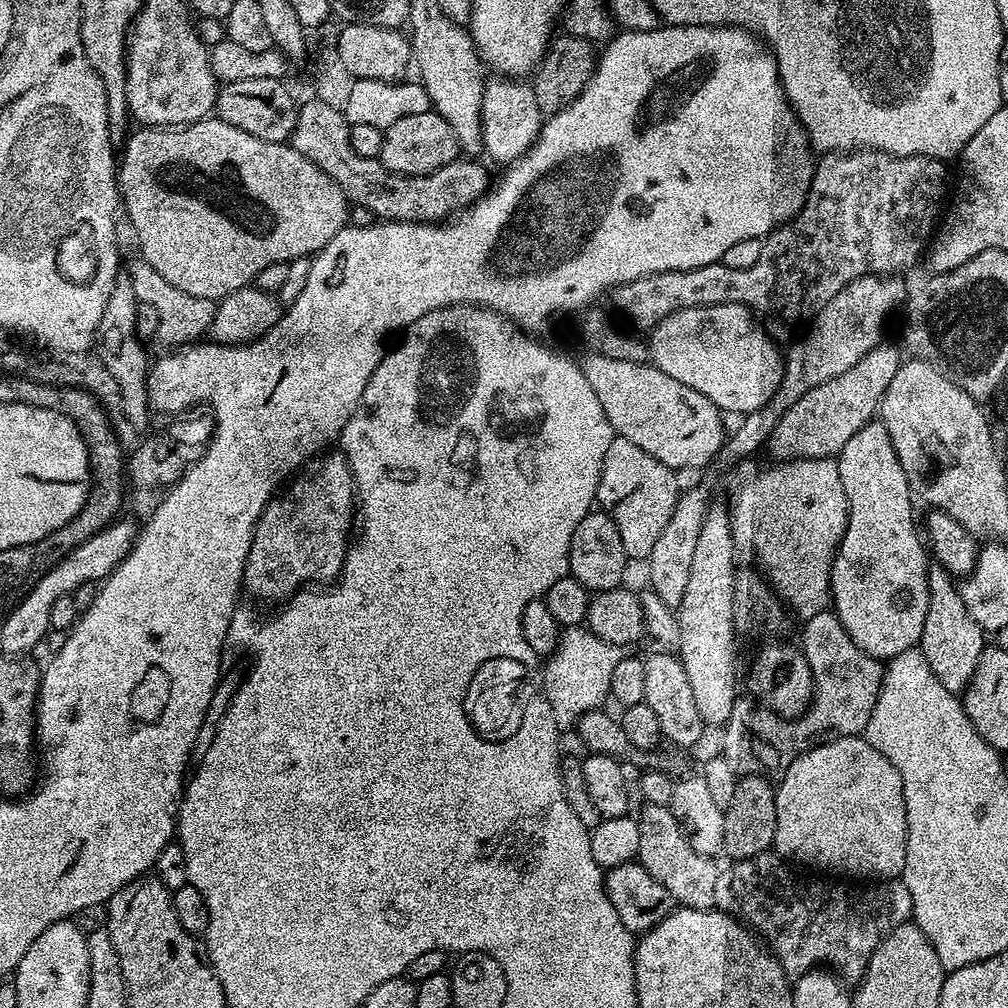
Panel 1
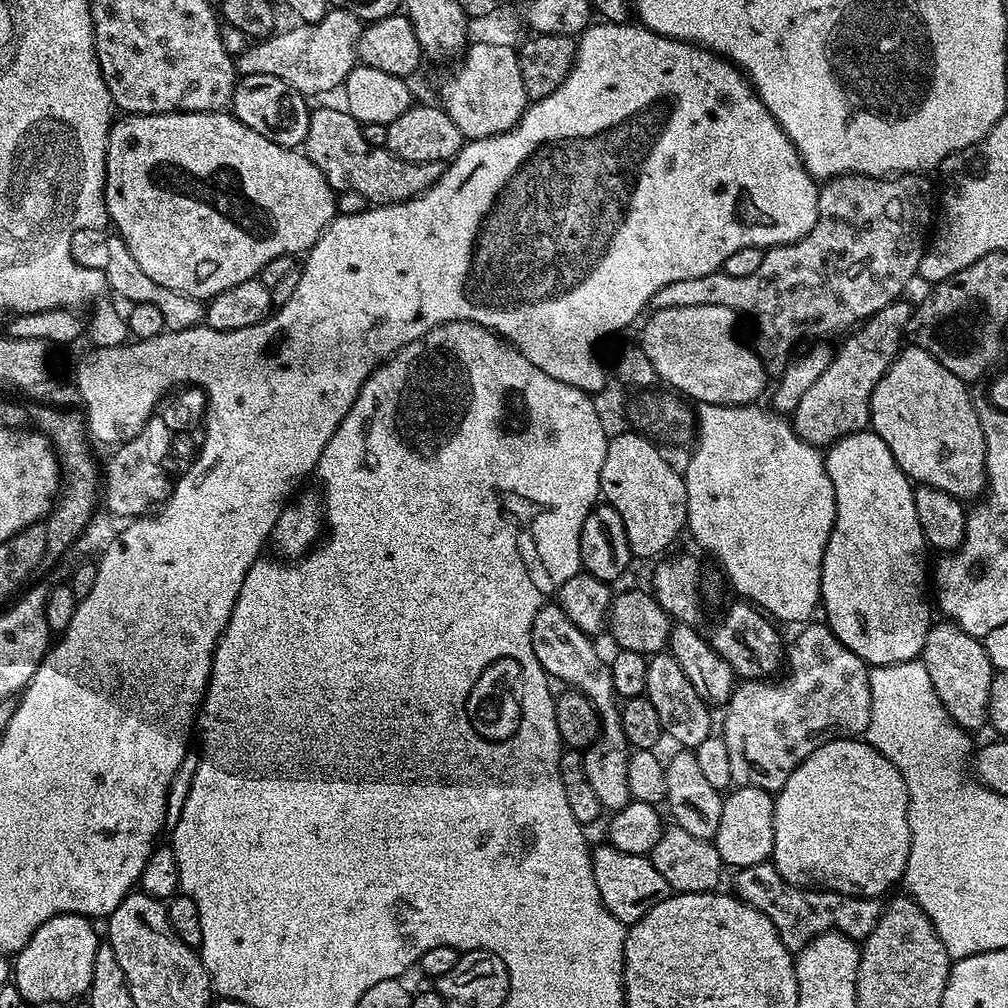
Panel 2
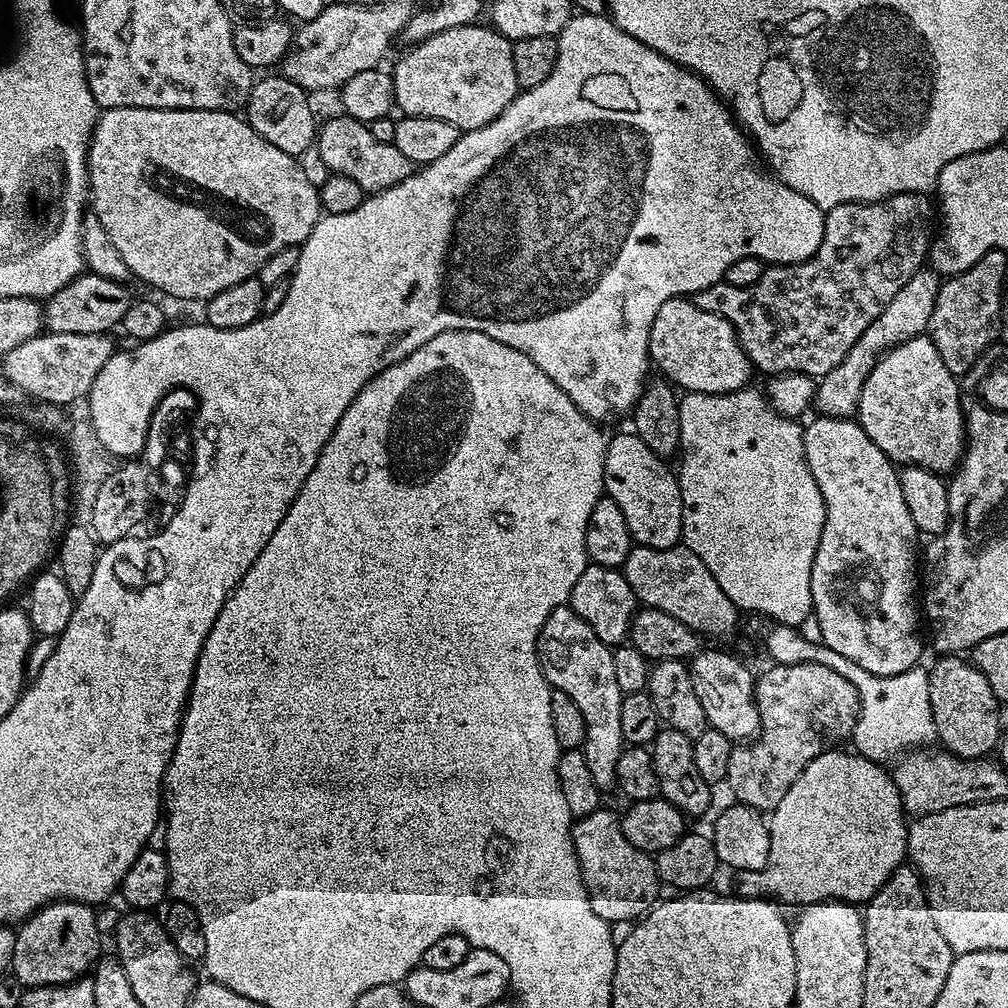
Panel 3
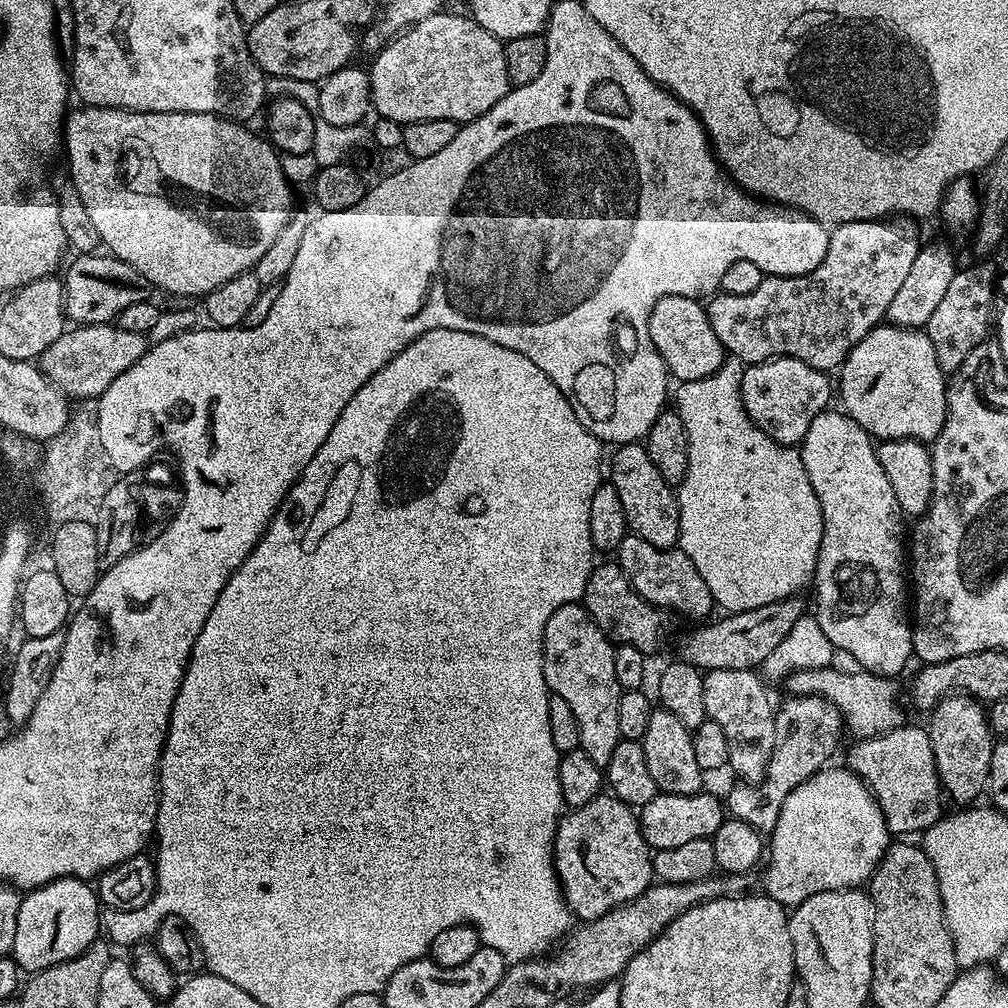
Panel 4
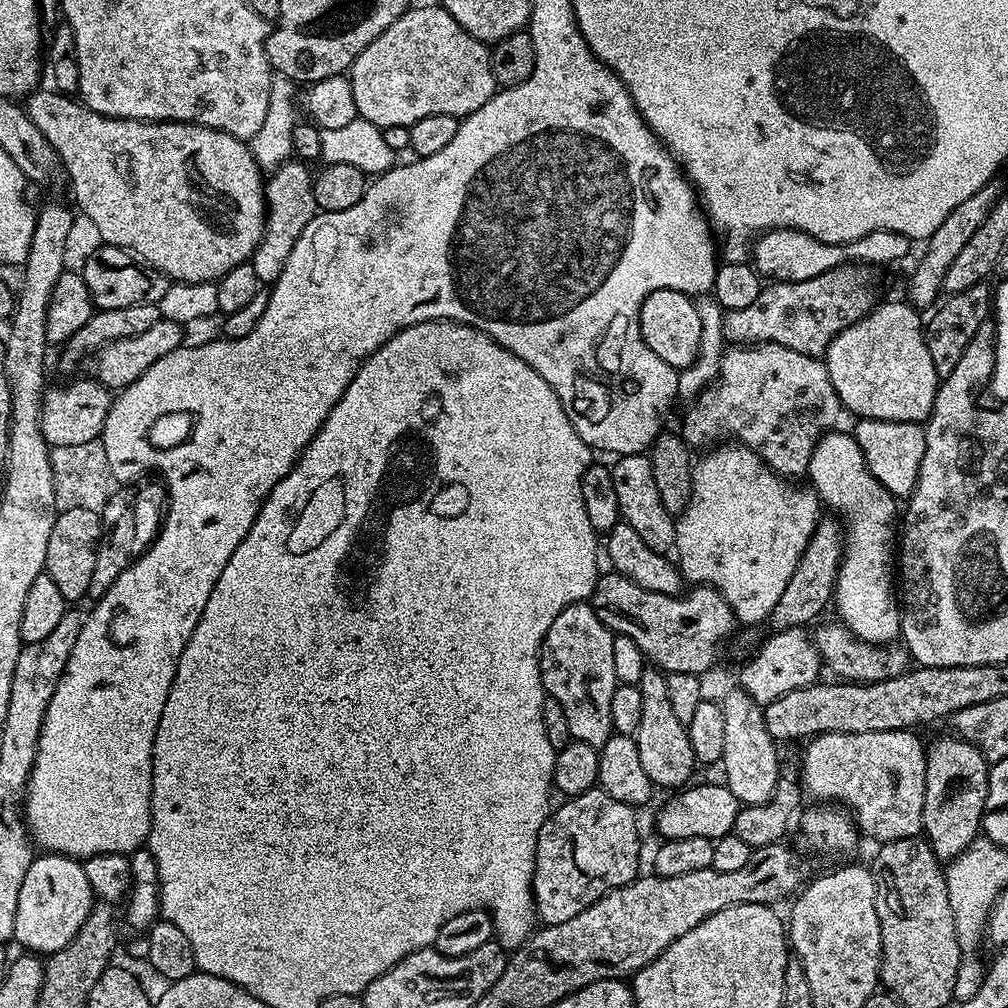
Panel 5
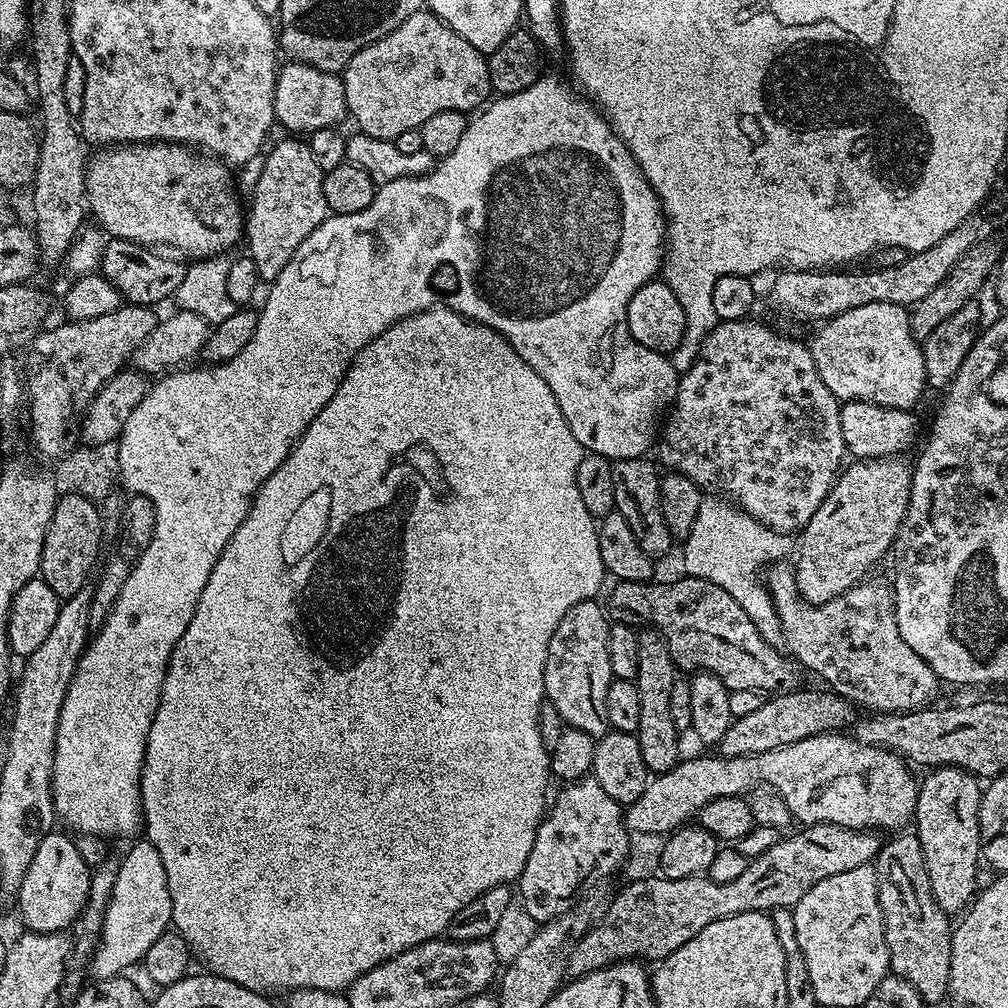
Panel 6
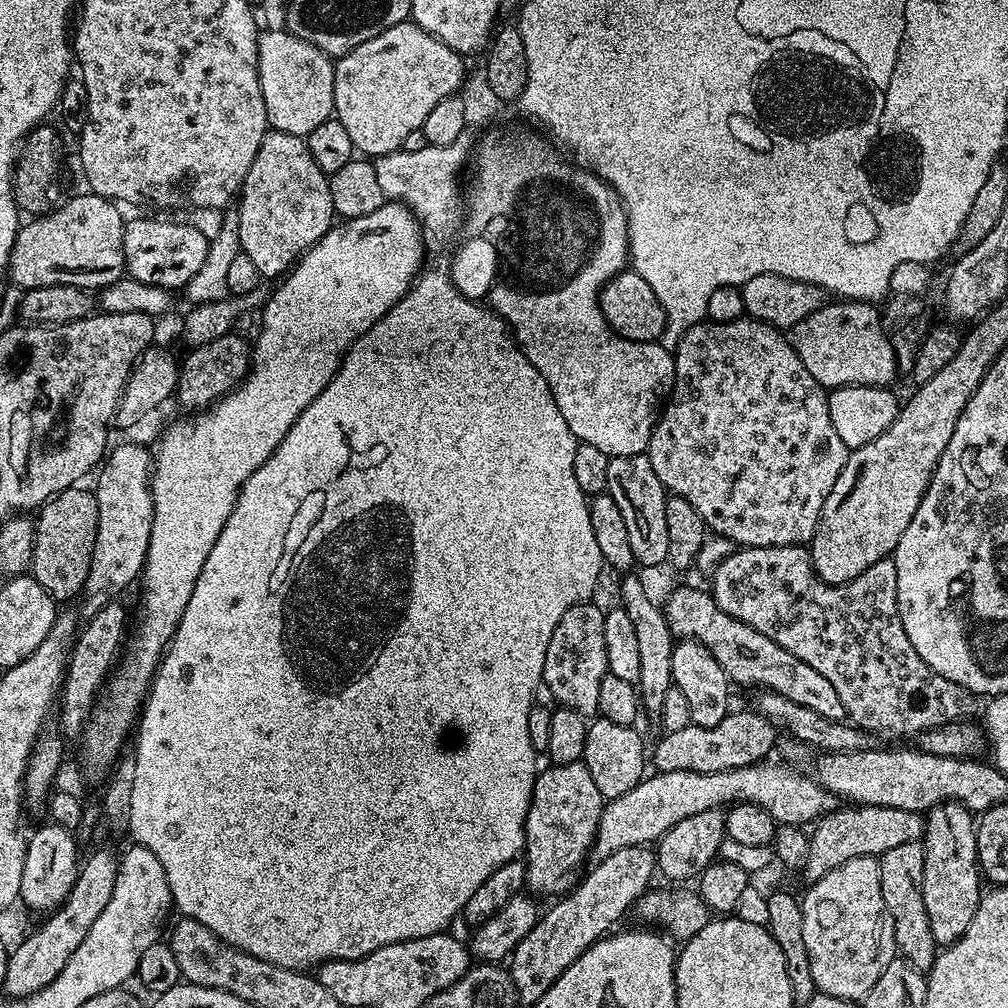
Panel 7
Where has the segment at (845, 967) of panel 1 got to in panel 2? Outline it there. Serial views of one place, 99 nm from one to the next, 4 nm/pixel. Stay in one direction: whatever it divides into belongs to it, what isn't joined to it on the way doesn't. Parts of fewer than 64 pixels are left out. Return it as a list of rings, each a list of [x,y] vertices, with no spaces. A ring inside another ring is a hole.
[[[765,862],[735,869],[735,895],[748,904],[755,906],[770,922],[774,922],[774,930],[778,930],[778,938],[788,951],[796,954],[806,947],[816,936],[823,932],[840,932],[851,940],[862,942],[874,930],[880,921],[882,904],[879,899],[866,896],[847,896],[841,892],[817,890],[799,884],[786,882],[782,874],[778,874],[775,864]]]

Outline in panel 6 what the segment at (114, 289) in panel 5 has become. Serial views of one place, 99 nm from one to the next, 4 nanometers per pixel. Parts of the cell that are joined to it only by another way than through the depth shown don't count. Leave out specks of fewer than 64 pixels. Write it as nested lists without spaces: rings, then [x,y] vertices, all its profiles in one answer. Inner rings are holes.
[[[112,238],[105,243],[98,272],[118,289],[127,303],[157,306],[156,304],[162,303],[167,296],[168,299],[175,297],[178,286],[182,283],[186,268],[175,258],[177,259],[175,255],[165,254],[155,247],[137,244],[135,240]]]

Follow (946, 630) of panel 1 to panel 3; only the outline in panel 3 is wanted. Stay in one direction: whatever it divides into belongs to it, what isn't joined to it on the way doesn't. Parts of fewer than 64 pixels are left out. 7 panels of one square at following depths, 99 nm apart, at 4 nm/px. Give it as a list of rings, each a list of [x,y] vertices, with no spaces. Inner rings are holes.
[[[944,654],[939,657],[940,661],[936,665],[931,665],[928,668],[928,689],[930,690],[930,706],[932,707],[932,713],[934,714],[934,726],[936,727],[936,740],[941,744],[943,751],[951,752],[953,756],[960,756],[964,760],[979,760],[981,758],[987,757],[988,752],[997,747],[1000,742],[1002,735],[1002,729],[1000,729],[1000,712],[1001,709],[998,707],[998,701],[994,690],[990,690],[990,682],[986,682],[986,674],[982,674],[982,670],[978,670],[975,664],[972,663],[971,659],[965,658],[960,654]]]

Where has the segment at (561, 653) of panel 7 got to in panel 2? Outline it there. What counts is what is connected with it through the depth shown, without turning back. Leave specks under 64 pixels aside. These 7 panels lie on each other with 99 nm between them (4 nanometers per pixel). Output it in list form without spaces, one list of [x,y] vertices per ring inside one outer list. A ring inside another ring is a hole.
[[[549,602],[534,614],[534,622],[530,630],[530,638],[534,646],[534,654],[549,677],[558,679],[569,689],[581,692],[592,704],[596,716],[600,719],[600,732],[589,748],[583,749],[584,769],[586,778],[598,798],[601,809],[609,813],[617,812],[632,801],[629,785],[630,754],[633,749],[628,747],[626,734],[622,734],[622,718],[620,704],[614,690],[612,669],[600,657],[595,648],[593,637],[588,636],[561,610],[560,605]]]

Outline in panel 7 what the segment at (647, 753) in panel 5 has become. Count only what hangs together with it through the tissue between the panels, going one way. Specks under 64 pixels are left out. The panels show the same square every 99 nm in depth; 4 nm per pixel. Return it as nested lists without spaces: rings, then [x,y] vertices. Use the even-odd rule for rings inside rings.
[[[636,574],[623,577],[620,584],[619,603],[630,614],[630,623],[634,625],[634,634],[638,641],[639,668],[636,684],[640,693],[640,702],[645,713],[658,714],[662,710],[662,701],[666,690],[674,683],[672,679],[672,652],[676,649],[677,641],[674,639],[668,619],[664,617],[664,609],[659,603],[648,597],[642,581]]]

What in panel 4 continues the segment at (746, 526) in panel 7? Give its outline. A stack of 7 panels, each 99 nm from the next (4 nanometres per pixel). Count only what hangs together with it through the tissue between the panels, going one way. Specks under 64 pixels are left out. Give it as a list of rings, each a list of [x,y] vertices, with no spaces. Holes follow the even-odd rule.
[[[778,356],[761,364],[749,364],[745,367],[740,393],[746,414],[759,428],[764,429],[770,438],[780,444],[799,446],[804,443],[806,430],[810,430],[810,422],[818,418],[820,412],[829,407],[834,400],[834,384],[830,381],[829,373],[820,372],[814,366],[806,366],[806,362],[798,362],[798,358]]]

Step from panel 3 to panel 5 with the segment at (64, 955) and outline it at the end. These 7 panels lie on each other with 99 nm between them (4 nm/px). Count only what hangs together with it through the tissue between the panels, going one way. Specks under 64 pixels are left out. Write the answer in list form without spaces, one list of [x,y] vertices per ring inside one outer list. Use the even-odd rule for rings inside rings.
[[[40,854],[35,857],[26,870],[26,878],[22,878],[22,890],[18,894],[18,914],[14,914],[14,940],[20,943],[21,949],[32,954],[51,954],[62,950],[78,934],[82,922],[86,922],[86,914],[90,914],[94,903],[94,895],[90,883],[87,882],[86,870],[79,859],[59,854]]]

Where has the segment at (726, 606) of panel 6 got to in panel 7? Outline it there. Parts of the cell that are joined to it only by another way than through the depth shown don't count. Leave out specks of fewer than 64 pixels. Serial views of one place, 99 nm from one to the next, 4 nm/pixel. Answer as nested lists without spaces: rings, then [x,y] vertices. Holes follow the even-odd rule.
[[[680,588],[677,592],[669,594],[668,601],[663,601],[662,607],[673,637],[680,640],[697,640],[702,646],[706,646],[706,650],[710,650],[710,654],[722,666],[722,670],[728,675],[729,681],[733,685],[753,684],[756,690],[777,692],[790,698],[790,702],[798,702],[798,706],[810,706],[810,710],[822,714],[822,718],[845,719],[846,700],[845,697],[844,700],[840,697],[843,696],[841,689],[830,686],[830,681],[822,674],[818,674],[818,670],[806,666],[806,662],[802,662],[802,658],[794,658],[794,654],[790,654],[790,650],[782,650],[782,646],[778,646],[778,642],[774,642],[766,634],[754,630],[746,622],[742,622],[730,614],[726,614],[718,606],[711,591],[704,589],[703,592],[700,588]]]

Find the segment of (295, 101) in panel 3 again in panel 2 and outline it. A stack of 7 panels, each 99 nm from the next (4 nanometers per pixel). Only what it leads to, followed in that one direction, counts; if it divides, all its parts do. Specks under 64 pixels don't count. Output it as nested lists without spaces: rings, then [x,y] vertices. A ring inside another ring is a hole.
[[[274,74],[240,76],[232,92],[230,111],[237,120],[250,126],[250,130],[258,130],[262,138],[270,138],[270,142],[283,148],[299,149],[310,126],[309,101],[301,92],[282,82],[282,78],[274,78]]]

